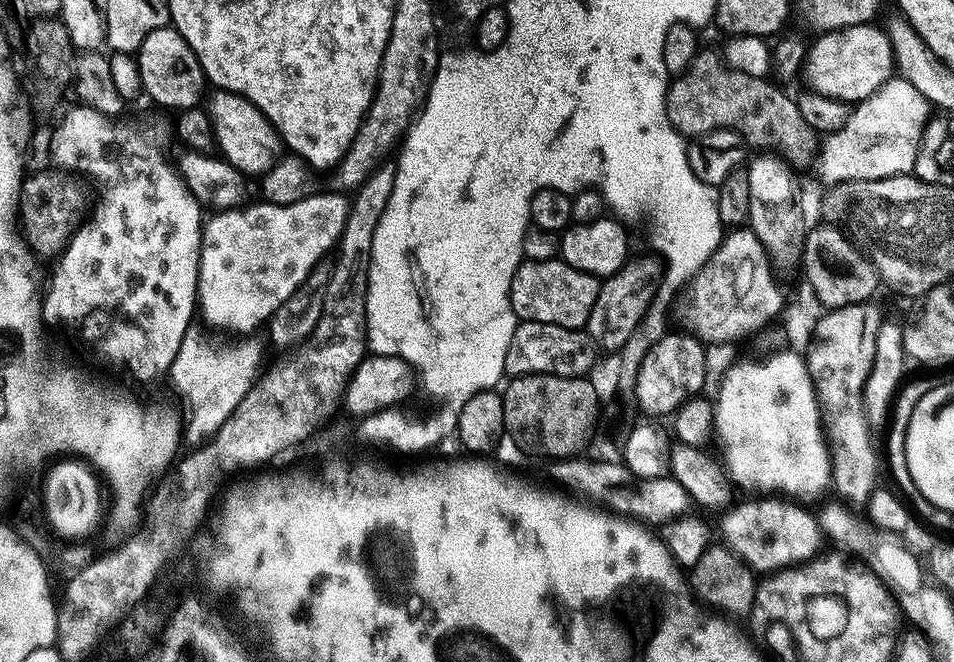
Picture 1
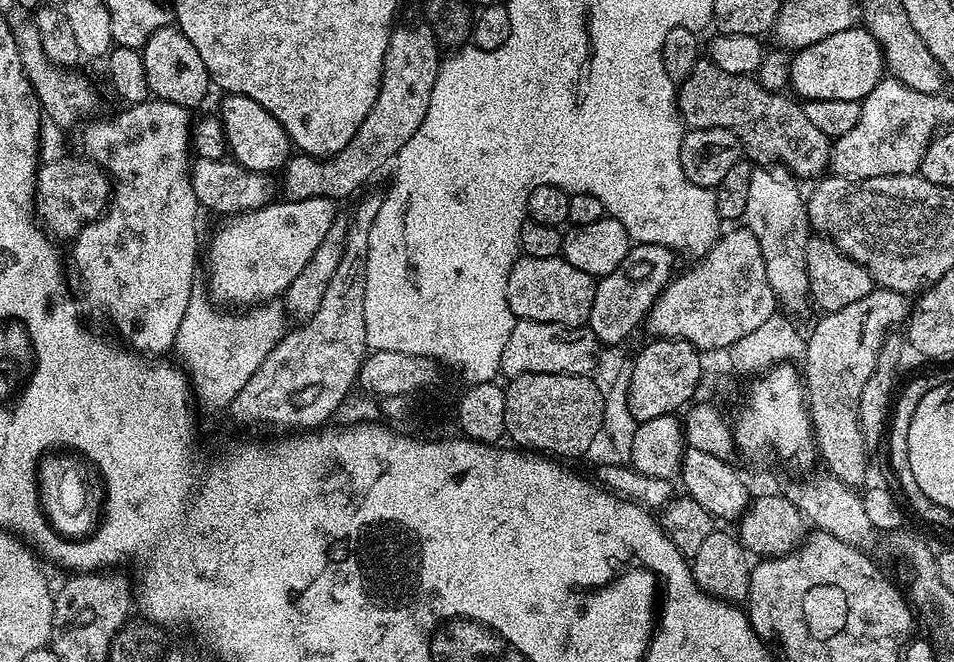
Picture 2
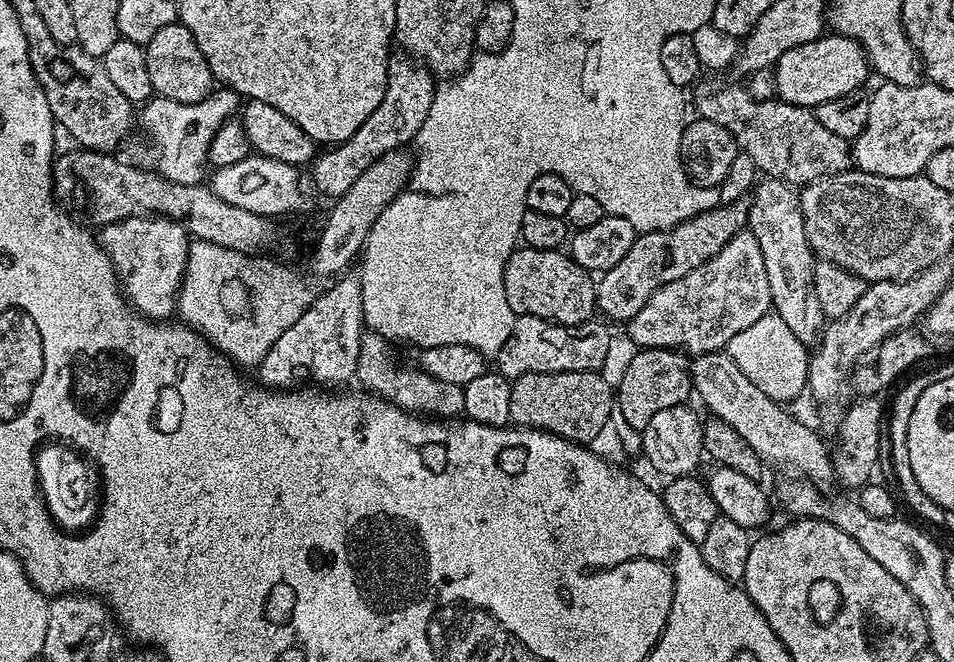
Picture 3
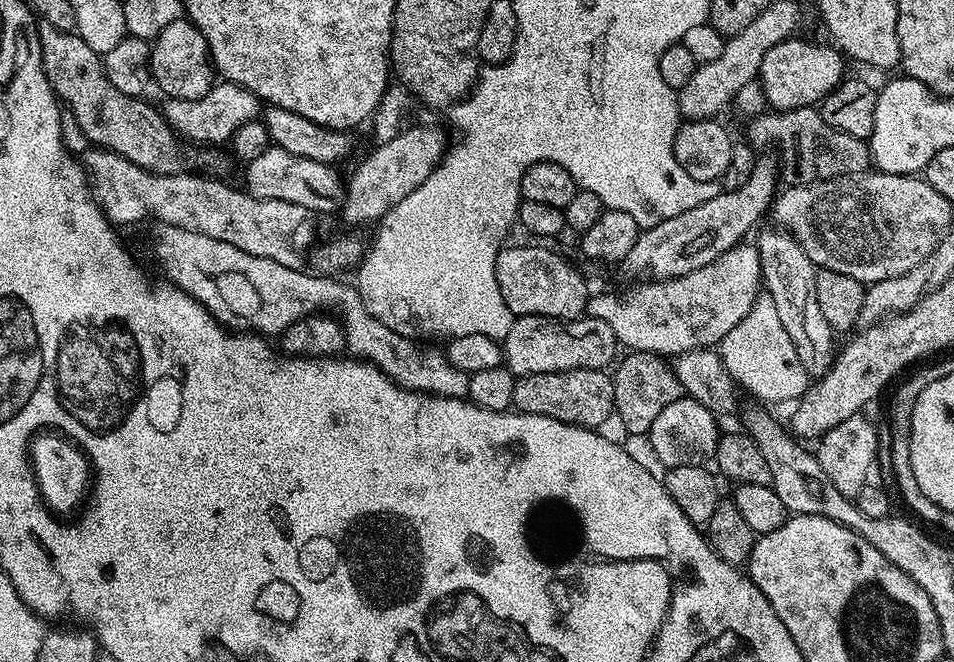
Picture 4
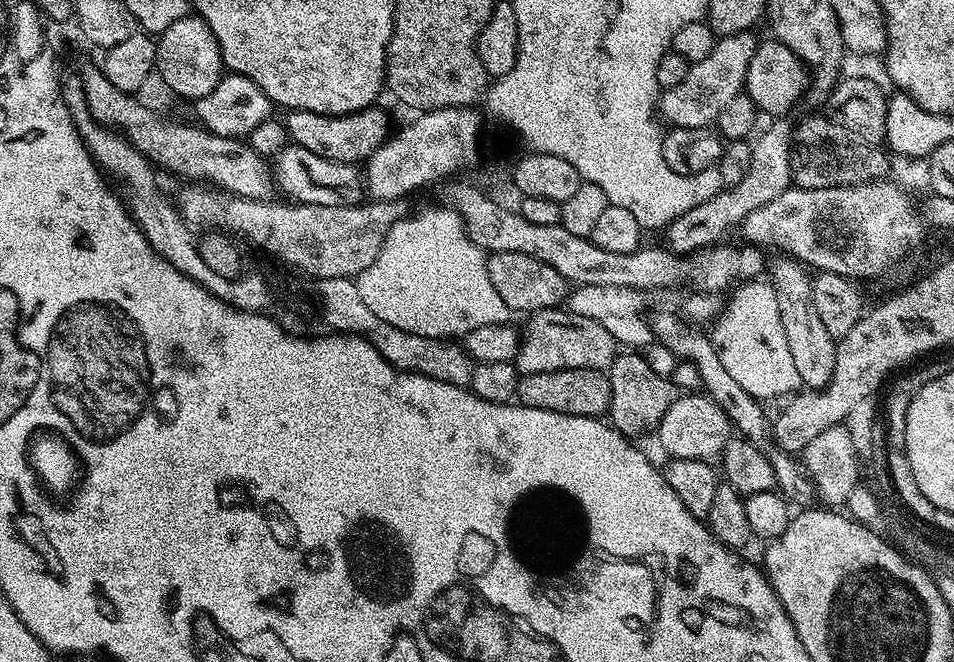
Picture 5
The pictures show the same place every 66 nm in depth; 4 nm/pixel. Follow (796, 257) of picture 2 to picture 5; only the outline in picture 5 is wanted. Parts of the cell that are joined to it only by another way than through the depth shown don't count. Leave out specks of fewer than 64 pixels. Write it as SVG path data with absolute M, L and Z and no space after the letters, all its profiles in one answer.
M780 259L784 260L776 260L773 264L771 261L770 283L774 294L778 294L778 312L782 314L782 330L786 330L786 342L790 345L790 355L794 357L798 378L805 389L825 388L834 374L838 342L826 330L826 325L822 323L822 318L814 307L814 290L809 269L799 260Z

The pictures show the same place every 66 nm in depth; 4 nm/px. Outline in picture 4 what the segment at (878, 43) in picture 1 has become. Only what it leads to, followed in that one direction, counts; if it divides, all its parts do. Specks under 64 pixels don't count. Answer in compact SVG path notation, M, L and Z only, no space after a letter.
M800 39L778 42L770 46L770 50L766 50L762 58L758 79L769 109L789 112L819 105L820 101L829 96L840 85L840 81L845 79L846 60L839 48L828 42L811 44L808 40Z

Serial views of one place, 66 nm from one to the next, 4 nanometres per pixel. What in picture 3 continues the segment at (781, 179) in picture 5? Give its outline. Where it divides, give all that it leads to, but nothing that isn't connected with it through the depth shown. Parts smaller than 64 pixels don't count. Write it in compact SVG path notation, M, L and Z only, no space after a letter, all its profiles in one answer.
M747 199L736 200L733 204L717 206L694 218L683 220L681 224L668 228L665 232L639 233L626 258L622 258L618 266L599 277L596 285L596 307L599 315L609 316L604 317L609 321L632 320L634 314L638 314L638 310L646 304L650 294L654 294L654 290L690 274L690 270L714 258L718 250L722 250L726 242L734 238L734 234L745 231L748 223L748 206Z

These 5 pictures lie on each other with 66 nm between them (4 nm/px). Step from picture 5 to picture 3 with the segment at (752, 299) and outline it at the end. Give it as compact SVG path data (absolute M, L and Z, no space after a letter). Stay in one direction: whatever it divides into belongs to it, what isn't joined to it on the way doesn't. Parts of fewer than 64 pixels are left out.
M778 315L758 318L758 322L754 322L754 326L746 326L742 334L734 334L726 351L738 370L742 370L742 374L746 374L746 378L750 378L750 382L762 390L762 394L774 401L792 400L800 391L803 393L807 389L809 349L794 338L790 326L786 326Z

